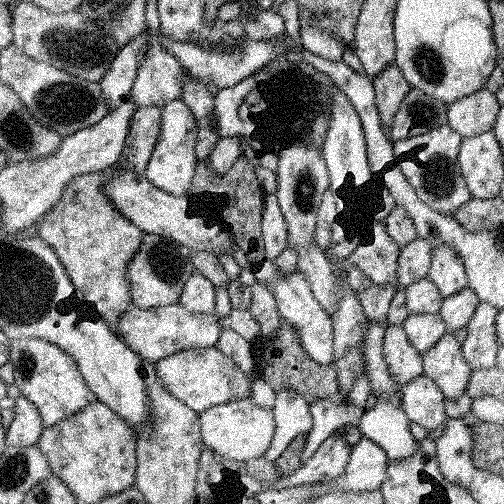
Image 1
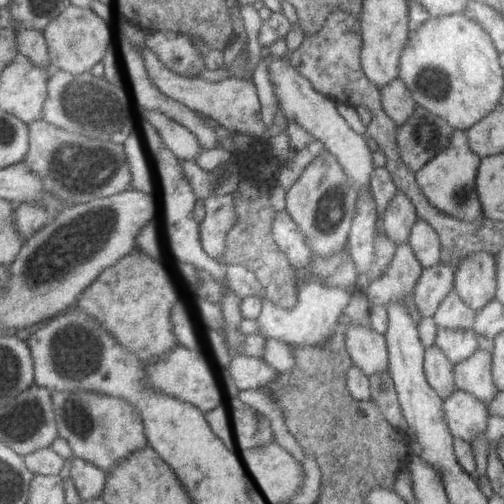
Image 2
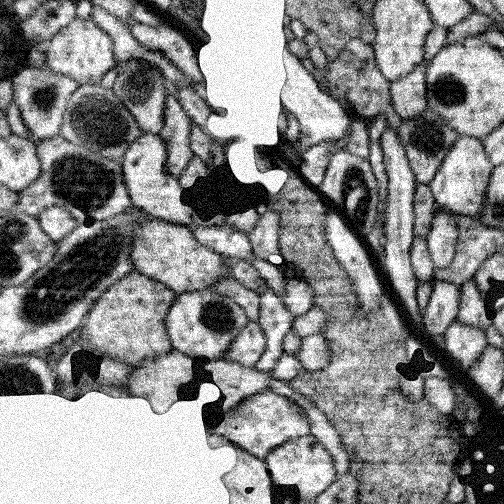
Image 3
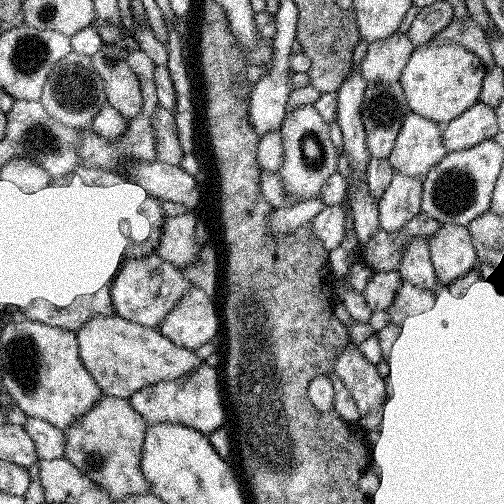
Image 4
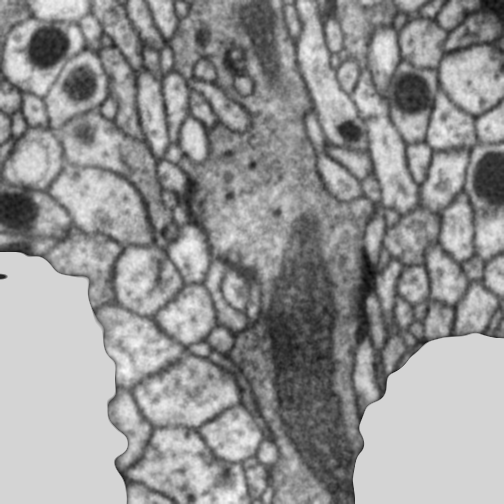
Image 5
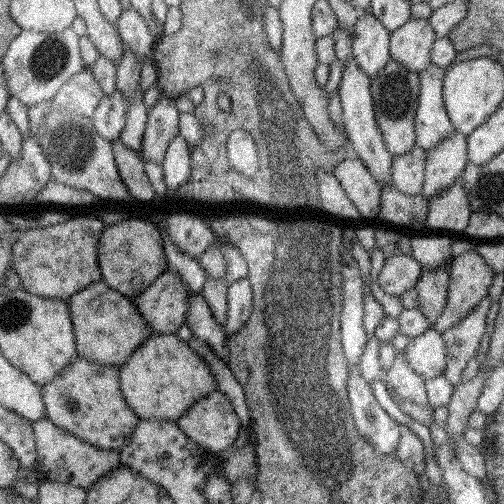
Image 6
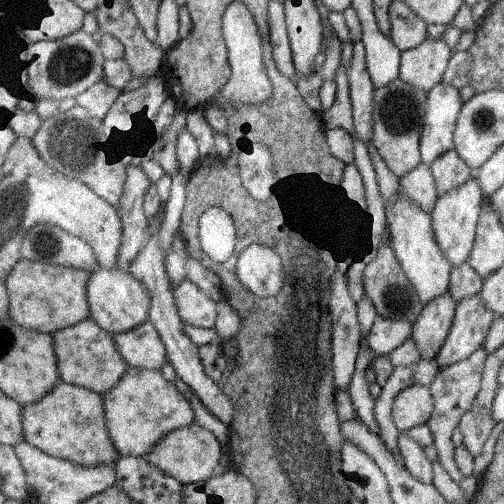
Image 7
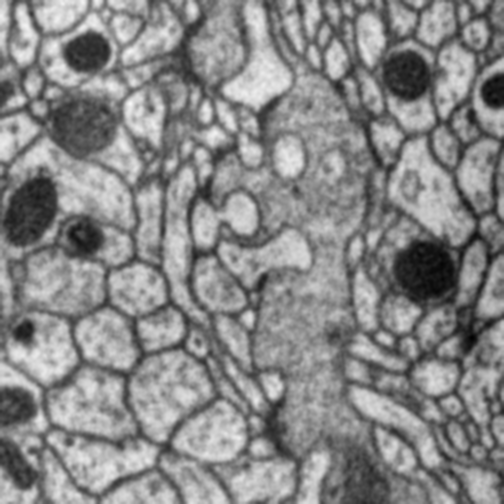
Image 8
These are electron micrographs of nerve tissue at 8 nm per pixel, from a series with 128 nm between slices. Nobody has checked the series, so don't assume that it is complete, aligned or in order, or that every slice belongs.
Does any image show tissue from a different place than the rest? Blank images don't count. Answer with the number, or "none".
none

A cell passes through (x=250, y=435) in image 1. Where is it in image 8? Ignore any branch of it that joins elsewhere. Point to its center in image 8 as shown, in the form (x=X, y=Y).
(x=217, y=435)

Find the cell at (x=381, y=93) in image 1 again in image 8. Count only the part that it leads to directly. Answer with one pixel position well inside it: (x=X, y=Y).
(x=439, y=21)

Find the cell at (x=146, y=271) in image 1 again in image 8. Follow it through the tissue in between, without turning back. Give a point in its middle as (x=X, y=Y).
(x=138, y=290)

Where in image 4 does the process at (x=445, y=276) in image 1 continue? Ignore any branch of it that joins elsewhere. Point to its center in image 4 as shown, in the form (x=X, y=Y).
(x=453, y=254)

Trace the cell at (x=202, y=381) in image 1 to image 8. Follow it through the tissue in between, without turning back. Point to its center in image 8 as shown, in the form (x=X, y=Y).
(x=166, y=386)

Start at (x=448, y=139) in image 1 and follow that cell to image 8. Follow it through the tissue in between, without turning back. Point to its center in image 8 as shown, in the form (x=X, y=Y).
(x=456, y=65)

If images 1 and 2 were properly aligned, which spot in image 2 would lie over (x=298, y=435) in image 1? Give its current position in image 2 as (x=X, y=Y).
(x=341, y=474)

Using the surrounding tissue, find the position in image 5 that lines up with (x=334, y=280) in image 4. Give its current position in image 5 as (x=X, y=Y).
(x=381, y=267)

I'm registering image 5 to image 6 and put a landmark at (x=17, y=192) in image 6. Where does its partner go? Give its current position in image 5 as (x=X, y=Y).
(x=23, y=173)

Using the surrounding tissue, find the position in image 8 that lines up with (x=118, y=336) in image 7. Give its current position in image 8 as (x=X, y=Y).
(x=151, y=321)

